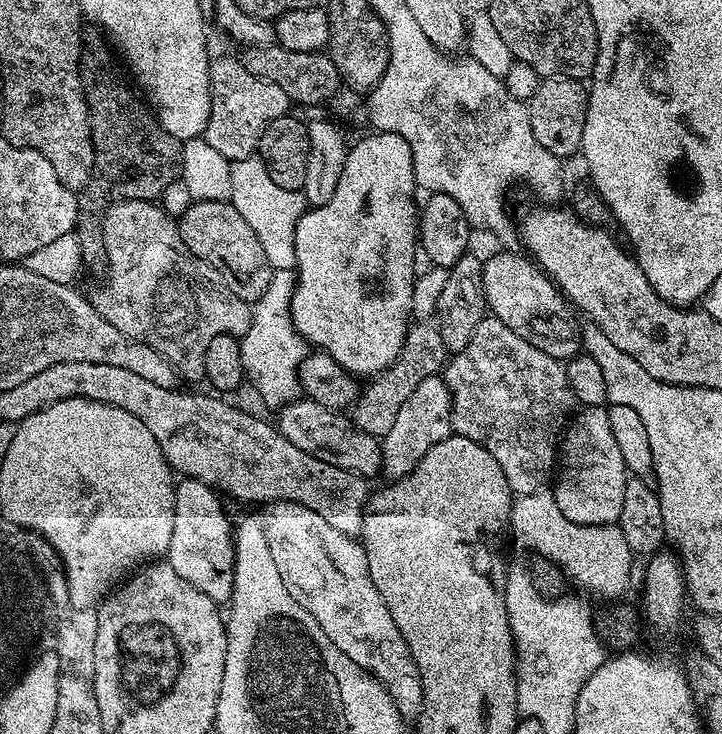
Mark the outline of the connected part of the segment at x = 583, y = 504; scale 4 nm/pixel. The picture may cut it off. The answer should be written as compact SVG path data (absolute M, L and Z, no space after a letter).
M581 407L571 417L562 436L562 455L558 460L554 487L558 510L562 510L570 522L615 524L622 514L622 497L626 495L629 478L630 473L622 462L614 430L610 430L607 407Z

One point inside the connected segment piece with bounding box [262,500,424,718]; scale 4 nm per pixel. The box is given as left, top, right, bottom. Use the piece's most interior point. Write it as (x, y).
(326, 571)

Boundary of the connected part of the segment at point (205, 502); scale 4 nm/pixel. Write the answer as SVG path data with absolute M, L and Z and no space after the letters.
M181 479L176 484L174 534L170 534L166 557L166 563L178 570L178 574L182 574L182 578L186 578L194 590L202 590L206 598L217 602L231 601L236 569L234 524L228 521L223 502L216 489L209 484L200 480Z

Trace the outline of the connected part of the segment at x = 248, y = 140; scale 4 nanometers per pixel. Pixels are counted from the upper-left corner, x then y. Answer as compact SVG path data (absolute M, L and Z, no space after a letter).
M220 56L217 60L215 57L209 63L208 69L210 70L210 86L212 87L212 109L210 110L210 118L206 122L203 140L210 142L210 146L214 146L214 150L218 150L218 154L222 154L222 158L226 158L230 162L257 155L260 139L266 126L270 126L270 122L274 122L274 118L289 115L288 95L278 86L274 86L274 82L266 82L262 78L250 74L250 70L246 70L243 59L237 57L236 60L232 56Z

